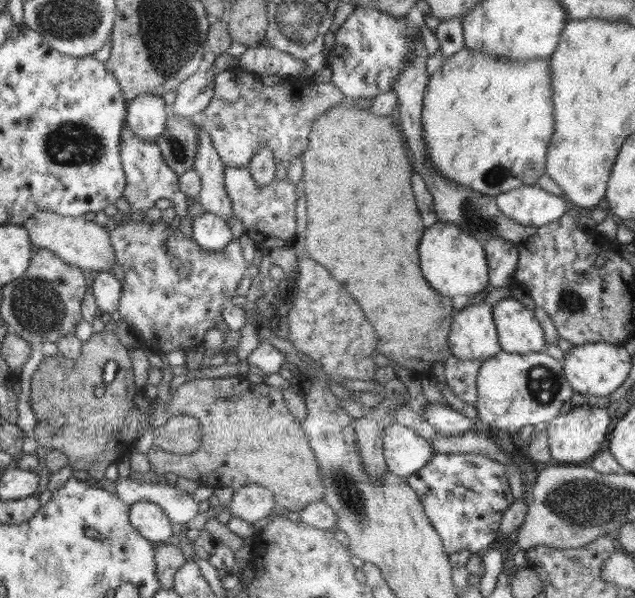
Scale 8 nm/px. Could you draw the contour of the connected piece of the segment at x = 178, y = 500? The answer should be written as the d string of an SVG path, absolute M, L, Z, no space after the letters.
M130 474L115 481L115 493L127 504L148 501L160 506L172 523L187 524L198 514L200 503L196 503L192 494L170 485L159 483L150 476Z

